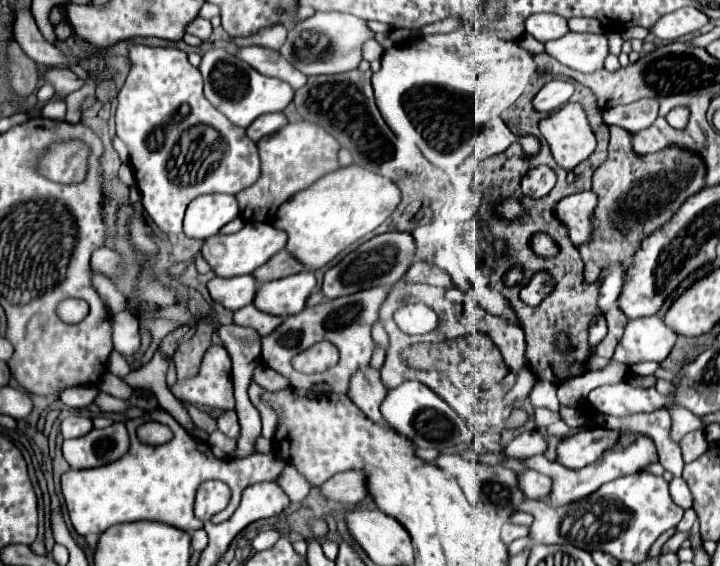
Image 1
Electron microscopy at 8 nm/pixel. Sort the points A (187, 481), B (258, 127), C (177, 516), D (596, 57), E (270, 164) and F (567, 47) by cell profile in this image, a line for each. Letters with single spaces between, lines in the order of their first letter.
A C
B
D F
E

